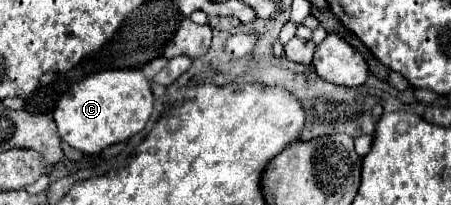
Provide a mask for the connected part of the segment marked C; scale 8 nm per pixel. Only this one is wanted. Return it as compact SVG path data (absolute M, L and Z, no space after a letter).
M101 70L93 72L65 92L53 110L61 140L83 154L99 154L115 142L129 140L141 132L153 112L151 82L141 70Z

